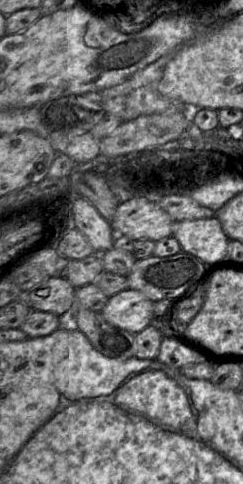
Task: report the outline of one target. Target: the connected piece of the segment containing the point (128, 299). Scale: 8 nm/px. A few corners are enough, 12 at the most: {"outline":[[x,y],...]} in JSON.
{"outline":[[126,289],[101,314],[138,334],[154,319],[154,302]]}

